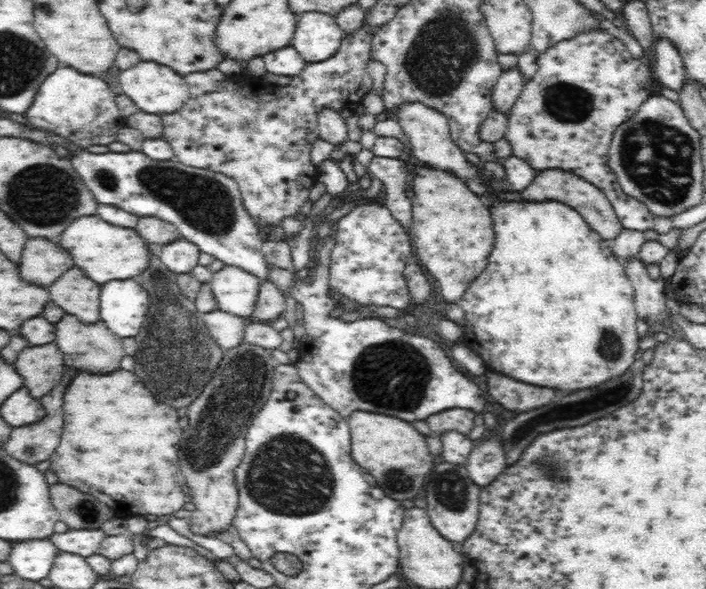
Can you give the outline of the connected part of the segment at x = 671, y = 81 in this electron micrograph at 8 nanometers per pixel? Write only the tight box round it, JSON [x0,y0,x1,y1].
[652,37,688,93]

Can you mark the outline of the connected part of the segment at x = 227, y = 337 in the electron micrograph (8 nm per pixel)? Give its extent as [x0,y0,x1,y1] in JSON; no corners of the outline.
[202,308,247,350]

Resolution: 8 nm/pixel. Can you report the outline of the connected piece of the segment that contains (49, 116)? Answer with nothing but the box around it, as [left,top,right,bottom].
[24,65,125,148]

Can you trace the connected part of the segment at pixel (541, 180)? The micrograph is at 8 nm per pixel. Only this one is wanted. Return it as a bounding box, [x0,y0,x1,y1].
[519,167,622,243]

